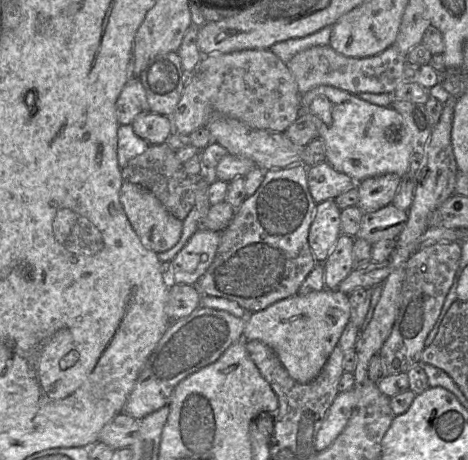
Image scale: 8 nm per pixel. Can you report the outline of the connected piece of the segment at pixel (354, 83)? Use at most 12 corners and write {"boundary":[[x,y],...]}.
{"boundary":[[326,45],[286,65],[301,95],[320,85],[394,93],[407,57],[393,45],[347,57]]}

